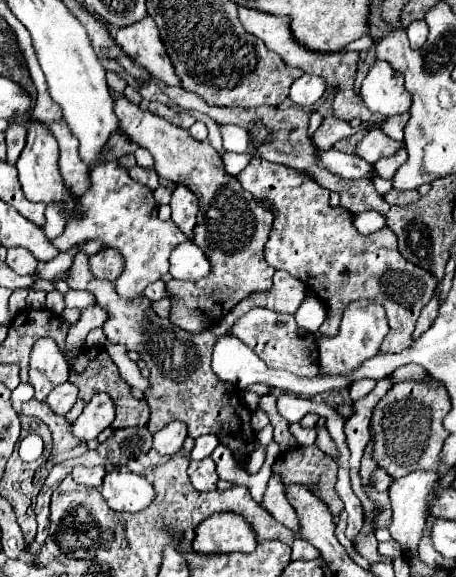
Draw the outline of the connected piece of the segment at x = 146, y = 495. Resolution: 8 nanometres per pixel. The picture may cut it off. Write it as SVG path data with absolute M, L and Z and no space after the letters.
M115 467L105 475L101 495L113 511L141 513L153 503L155 489L147 477L129 471L129 467Z

